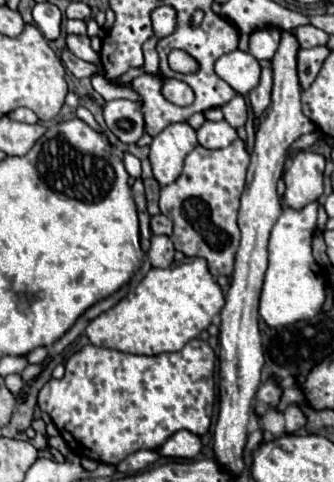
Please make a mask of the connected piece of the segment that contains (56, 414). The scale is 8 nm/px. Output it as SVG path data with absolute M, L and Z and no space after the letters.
M194 338L190 340L180 352L168 352L168 354L158 354L158 356L136 356L136 354L126 354L126 352L118 352L118 350L108 350L108 348L98 348L98 346L84 346L80 352L72 354L68 360L66 360L66 374L64 378L60 380L48 380L42 390L38 392L38 406L42 412L46 412L52 422L56 424L58 432L62 434L62 438L66 440L68 448L78 456L86 456L86 458L92 458L92 460L100 460L104 464L112 464L116 466L118 462L122 462L126 456L138 452L138 450L158 450L174 432L178 430L190 430L198 436L202 436L208 428L210 428L212 422L212 413L216 404L216 381L214 377L215 366L217 357L214 350L210 348L208 342L200 340L200 338Z

